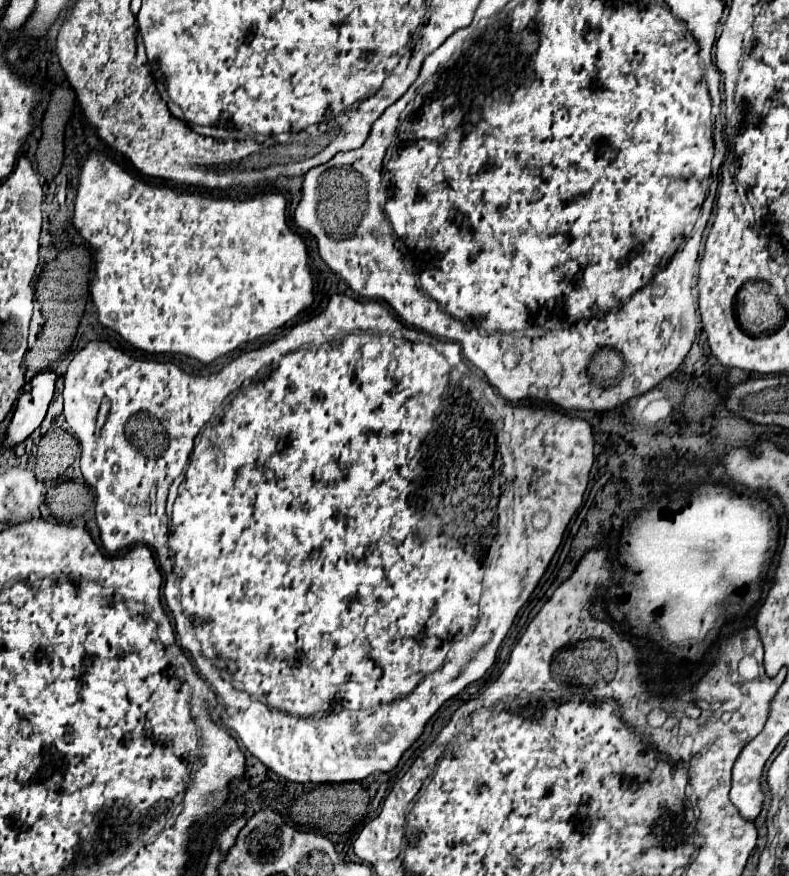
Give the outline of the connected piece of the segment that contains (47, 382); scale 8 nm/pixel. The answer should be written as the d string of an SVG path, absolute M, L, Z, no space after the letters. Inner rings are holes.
M42 371L30 381L30 389L16 401L16 411L8 425L2 447L14 447L22 443L44 421L46 409L54 397L54 383L56 373L52 371Z

